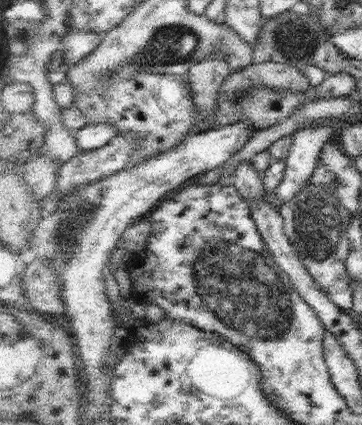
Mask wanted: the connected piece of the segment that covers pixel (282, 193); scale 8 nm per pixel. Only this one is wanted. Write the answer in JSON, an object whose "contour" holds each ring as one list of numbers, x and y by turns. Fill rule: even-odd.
{"contour":[[330,126,305,128,294,137,296,140,287,160,285,179,275,194,275,200,280,203,289,203,299,196,317,173,319,158,323,154,325,144,337,140]]}

